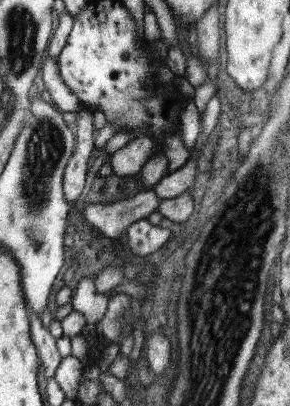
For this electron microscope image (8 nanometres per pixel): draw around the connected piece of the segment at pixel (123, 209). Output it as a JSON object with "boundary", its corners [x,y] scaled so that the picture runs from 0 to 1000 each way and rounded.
{"boundary":[[[497,466],[372,505],[290,502],[272,525],[359,584],[400,591],[459,544],[503,537],[538,520],[545,500],[562,490],[566,485],[545,485],[524,466]]]}

